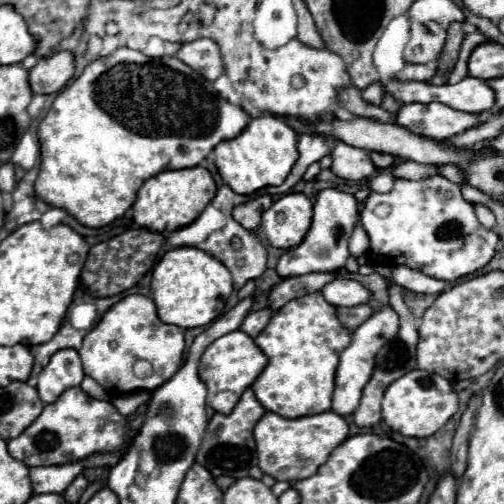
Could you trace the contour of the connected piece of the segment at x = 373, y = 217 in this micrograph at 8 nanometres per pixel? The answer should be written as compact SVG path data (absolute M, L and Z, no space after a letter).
M439 174L421 180L395 178L391 192L371 192L361 212L361 226L369 234L373 262L403 264L445 282L457 282L485 268L499 246L499 236L477 220L473 204L461 196L459 184Z

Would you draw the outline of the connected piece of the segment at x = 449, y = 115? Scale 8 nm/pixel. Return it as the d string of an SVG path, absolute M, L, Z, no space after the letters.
M441 102L431 104L403 104L397 112L397 124L409 128L415 134L433 138L433 140L449 140L473 126L477 126L477 114L457 112Z

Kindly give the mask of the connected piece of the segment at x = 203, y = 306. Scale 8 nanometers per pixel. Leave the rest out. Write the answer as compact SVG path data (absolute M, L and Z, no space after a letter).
M181 246L165 252L153 268L151 294L157 306L157 314L165 324L173 324L183 330L205 326L219 318L225 310L225 302L231 290L233 280L229 270L219 260L195 246Z

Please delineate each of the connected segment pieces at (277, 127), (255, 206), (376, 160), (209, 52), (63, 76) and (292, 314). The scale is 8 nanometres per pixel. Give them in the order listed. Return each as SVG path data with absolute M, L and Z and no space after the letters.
M277 116L253 118L249 126L233 140L225 140L215 146L213 160L223 178L223 182L237 194L253 194L267 186L281 186L291 172L299 152L297 152L299 134Z
M259 196L251 202L245 202L241 206L237 206L233 210L233 218L243 226L247 228L249 232L257 234L259 232L259 222L261 222L261 214L265 210L265 204L267 204L267 196Z
M371 152L369 154L371 156L371 160L373 160L373 164L377 166L377 168L391 168L393 164L395 164L395 158L391 156L391 154L381 154L381 152Z
M201 38L189 44L183 44L177 52L177 58L185 64L189 64L195 72L201 72L207 80L217 80L223 74L223 62L219 48L213 40Z
M55 52L49 58L41 58L29 72L29 86L33 94L55 94L73 76L75 60L71 52Z
M311 292L279 308L255 344L265 352L269 364L253 382L253 392L265 410L283 418L301 418L331 410L335 370L339 354L349 346L351 330L337 320L337 310L321 292Z

